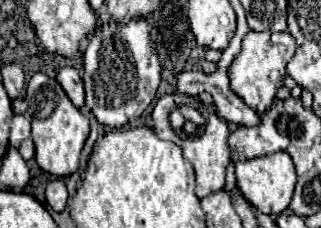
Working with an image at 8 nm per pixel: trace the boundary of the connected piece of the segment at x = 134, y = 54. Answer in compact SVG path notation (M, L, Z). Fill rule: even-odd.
M144 19L130 23L102 23L84 51L84 89L86 105L98 123L120 129L132 125L154 101L160 85L162 65L154 49L152 27Z

